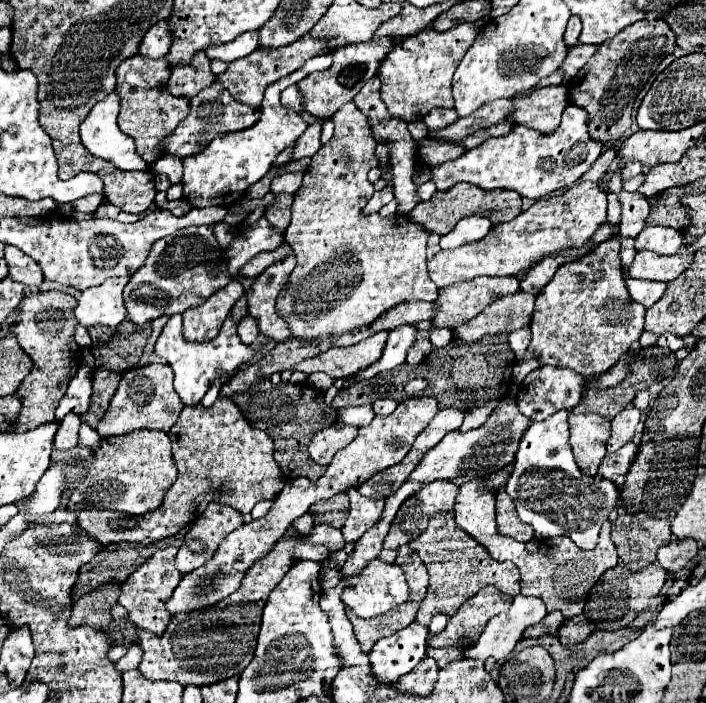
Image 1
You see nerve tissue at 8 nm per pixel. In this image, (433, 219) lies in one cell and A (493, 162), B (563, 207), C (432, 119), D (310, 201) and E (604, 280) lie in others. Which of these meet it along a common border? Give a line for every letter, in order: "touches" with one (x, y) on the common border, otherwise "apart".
A: touches (481, 187)
B: touches (509, 220)
C: apart
D: touches (417, 223)
E: apart

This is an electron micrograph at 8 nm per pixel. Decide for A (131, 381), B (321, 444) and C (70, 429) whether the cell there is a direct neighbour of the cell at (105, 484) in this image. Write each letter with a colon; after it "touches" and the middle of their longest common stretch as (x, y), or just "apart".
A: touches (135, 430)
B: apart
C: apart

